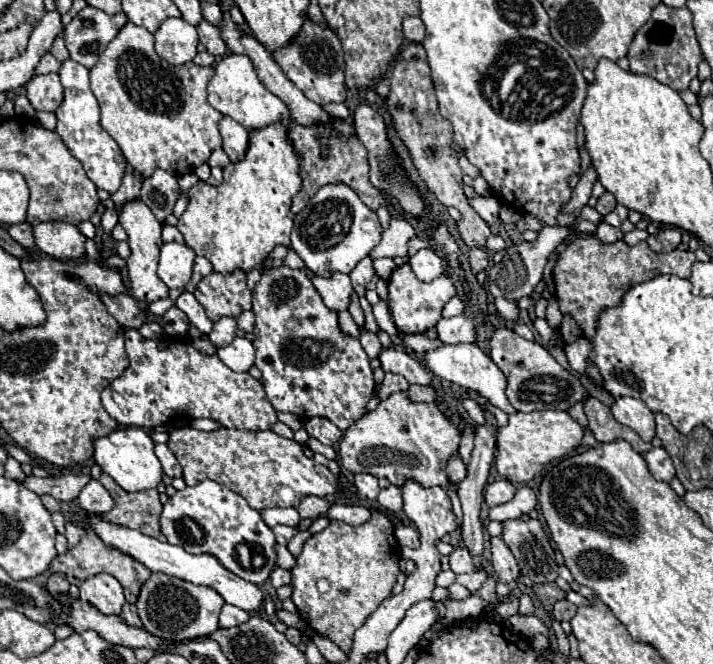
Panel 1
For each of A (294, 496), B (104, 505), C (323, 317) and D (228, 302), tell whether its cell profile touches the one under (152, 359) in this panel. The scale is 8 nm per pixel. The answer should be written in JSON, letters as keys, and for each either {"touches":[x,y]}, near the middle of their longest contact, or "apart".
{"A":{"touches":[245,429]},"B":"apart","C":{"touches":[267,397]},"D":"apart"}

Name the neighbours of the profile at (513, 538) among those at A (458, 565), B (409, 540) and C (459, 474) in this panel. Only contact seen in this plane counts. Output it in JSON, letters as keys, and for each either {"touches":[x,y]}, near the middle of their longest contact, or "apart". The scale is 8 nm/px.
{"A":"apart","B":"apart","C":"apart"}

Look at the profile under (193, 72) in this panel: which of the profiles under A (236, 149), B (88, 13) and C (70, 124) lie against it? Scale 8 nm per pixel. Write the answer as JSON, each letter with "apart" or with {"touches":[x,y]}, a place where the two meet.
{"A":{"touches":[219,131]},"B":{"touches":[108,43]},"C":{"touches":[101,124]}}

